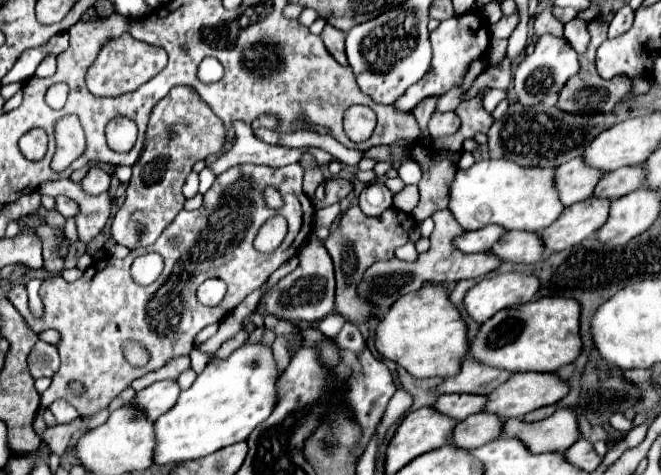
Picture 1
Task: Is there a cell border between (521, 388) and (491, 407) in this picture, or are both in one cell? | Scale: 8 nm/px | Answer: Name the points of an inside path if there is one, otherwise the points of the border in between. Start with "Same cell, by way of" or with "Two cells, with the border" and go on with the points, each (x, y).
Same cell, by way of (507, 399)

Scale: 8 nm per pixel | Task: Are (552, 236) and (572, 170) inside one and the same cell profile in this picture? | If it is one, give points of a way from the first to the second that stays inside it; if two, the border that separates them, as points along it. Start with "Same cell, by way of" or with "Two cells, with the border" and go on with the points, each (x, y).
Two cells, with the border (565, 207), (570, 207), (571, 205), (580, 203), (581, 201), (585, 201), (585, 199), (590, 199), (592, 196)

